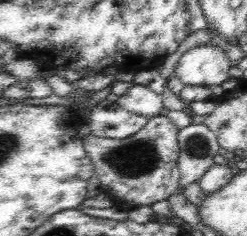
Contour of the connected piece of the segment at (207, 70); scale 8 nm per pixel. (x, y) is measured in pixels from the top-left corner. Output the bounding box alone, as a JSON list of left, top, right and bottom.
[174,44,231,88]

